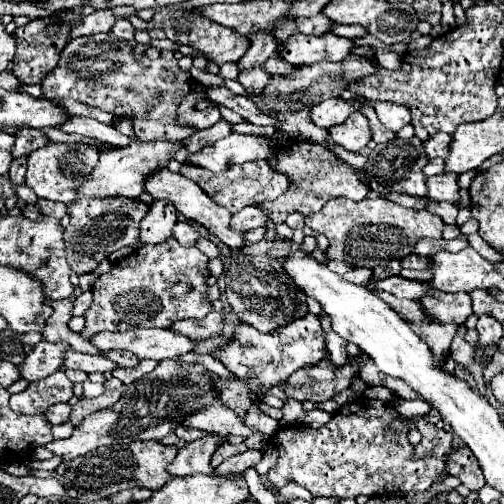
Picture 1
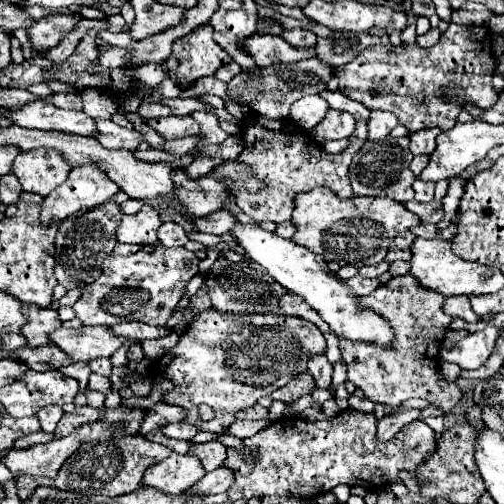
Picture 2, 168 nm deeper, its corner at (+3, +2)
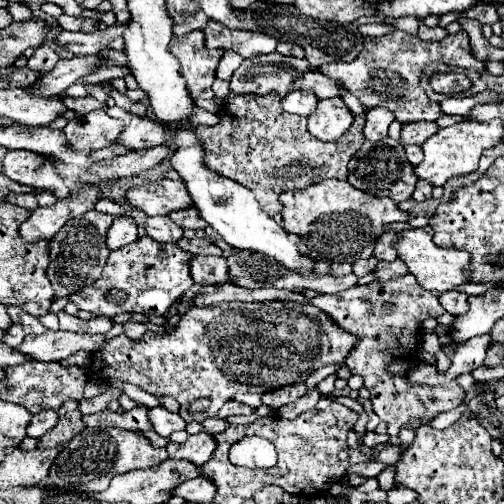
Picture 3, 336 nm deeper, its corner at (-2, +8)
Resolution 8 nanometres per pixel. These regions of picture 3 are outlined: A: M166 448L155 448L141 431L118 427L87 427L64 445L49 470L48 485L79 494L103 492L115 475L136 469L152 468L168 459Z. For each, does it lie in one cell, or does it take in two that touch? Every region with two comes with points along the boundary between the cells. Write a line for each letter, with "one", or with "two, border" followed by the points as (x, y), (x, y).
A: one

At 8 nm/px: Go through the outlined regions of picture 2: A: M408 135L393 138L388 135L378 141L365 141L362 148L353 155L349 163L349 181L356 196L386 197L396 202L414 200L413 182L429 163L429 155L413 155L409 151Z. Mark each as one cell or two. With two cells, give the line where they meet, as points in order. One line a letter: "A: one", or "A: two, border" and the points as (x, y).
A: two, border (414, 155), (410, 159), (408, 167), (415, 177)

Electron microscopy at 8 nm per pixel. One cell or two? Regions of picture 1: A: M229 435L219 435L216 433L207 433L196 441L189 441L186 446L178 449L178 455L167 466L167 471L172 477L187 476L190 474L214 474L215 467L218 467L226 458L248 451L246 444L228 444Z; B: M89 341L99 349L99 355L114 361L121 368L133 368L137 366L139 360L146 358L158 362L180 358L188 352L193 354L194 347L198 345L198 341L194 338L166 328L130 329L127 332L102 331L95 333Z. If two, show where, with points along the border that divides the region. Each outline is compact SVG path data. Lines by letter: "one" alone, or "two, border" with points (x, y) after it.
A: two, border (227, 443), (222, 443), (211, 455), (210, 463), (214, 467)
B: two, border (99, 351), (112, 348), (128, 350), (139, 359)

